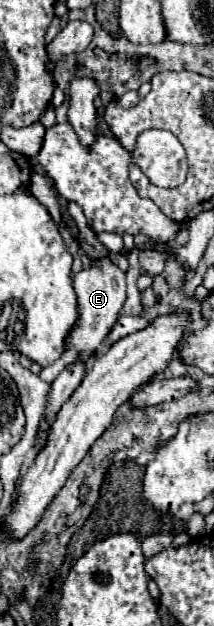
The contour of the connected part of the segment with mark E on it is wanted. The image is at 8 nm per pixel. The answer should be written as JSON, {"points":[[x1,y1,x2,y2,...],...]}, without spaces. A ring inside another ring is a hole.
{"points":[[100,258,94,260,92,266,88,270,82,270,74,276,74,292,78,298,78,324,76,328,70,332,68,338,68,348,64,352,64,356,60,360,56,360,52,366,42,368,42,372,38,374,44,382,54,382,56,376,64,370,66,364,72,364,76,360,86,360,92,354,98,352,98,348,102,346,102,340,106,338,106,334,110,332,110,328,116,324,124,301,126,300,126,274,115,266,108,258],[104,276,104,278,102,278]]}

